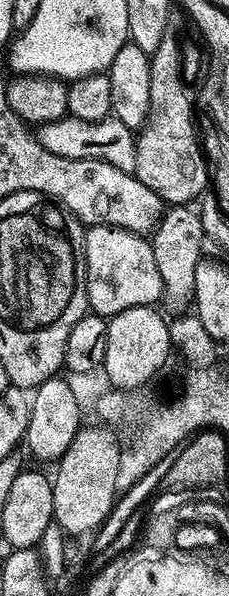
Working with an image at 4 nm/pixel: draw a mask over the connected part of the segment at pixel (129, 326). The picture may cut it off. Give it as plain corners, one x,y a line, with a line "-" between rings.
137,306
114,315
106,324
106,361
104,371
115,391
138,392
145,382
158,374
158,369
172,354
170,327
167,319
157,314
154,306

